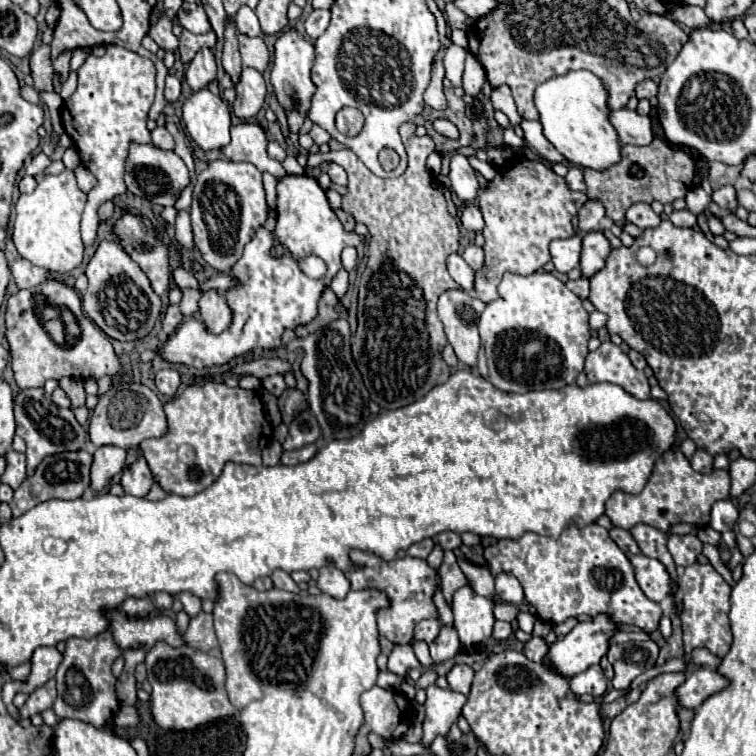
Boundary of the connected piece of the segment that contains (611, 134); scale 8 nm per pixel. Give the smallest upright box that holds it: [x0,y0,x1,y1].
[535,70,619,170]

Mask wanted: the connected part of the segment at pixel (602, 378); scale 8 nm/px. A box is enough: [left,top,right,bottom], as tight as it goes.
[585,342,651,400]

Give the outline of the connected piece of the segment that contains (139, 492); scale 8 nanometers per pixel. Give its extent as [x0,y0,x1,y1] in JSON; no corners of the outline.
[123,458,153,496]

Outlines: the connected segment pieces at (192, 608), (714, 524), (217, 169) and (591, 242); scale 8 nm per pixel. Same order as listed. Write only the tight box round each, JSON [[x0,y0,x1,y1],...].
[[177,592,201,618],[709,500,739,532],[189,160,267,272],[581,230,611,278]]

